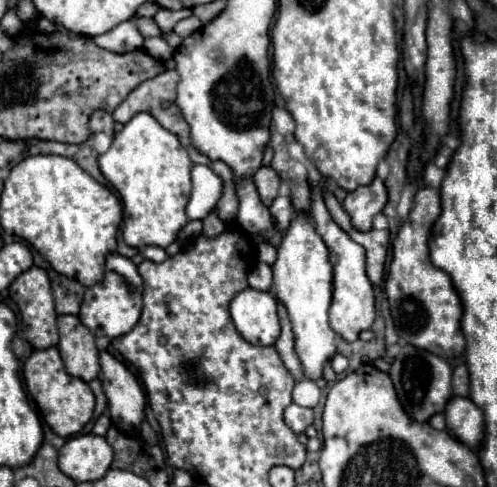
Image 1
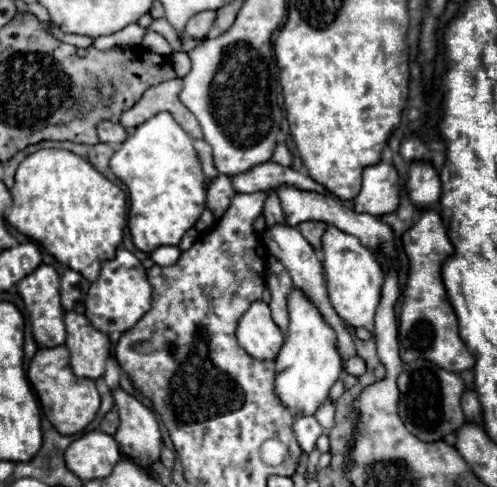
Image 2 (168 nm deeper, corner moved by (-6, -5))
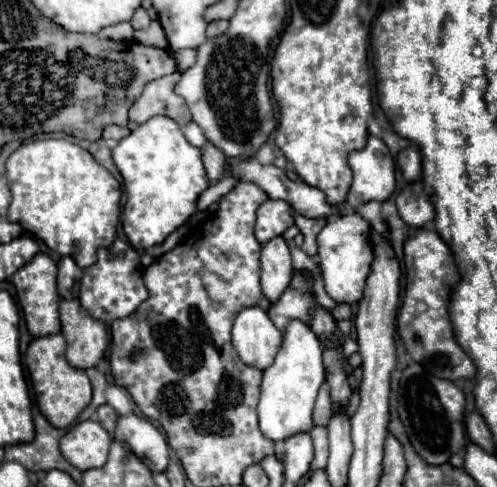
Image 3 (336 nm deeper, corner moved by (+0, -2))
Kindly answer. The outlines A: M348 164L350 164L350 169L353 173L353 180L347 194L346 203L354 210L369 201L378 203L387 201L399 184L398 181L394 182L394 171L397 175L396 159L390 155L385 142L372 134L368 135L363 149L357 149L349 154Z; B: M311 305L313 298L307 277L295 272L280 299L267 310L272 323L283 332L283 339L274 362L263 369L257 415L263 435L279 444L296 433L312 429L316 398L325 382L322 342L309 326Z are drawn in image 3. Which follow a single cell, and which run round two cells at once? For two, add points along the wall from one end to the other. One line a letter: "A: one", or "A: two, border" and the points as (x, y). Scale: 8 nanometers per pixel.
A: one
B: two, border (308, 324), (299, 318), (292, 318), (286, 324), (283, 331)

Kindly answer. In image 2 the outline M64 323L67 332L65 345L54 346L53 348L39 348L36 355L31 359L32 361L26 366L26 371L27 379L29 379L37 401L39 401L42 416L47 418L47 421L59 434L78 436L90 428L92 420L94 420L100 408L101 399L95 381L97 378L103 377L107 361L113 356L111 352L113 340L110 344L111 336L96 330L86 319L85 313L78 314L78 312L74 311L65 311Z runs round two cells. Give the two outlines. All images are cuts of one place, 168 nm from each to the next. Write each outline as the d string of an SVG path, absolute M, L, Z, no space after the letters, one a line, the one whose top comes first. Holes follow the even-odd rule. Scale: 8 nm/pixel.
M65 311L64 323L67 332L65 345L74 375L94 381L103 377L107 361L113 356L111 336L96 330L85 313Z
M66 345L39 348L26 366L27 379L39 401L42 416L63 436L78 436L90 428L101 399L91 378L75 376L70 366L70 355Z

